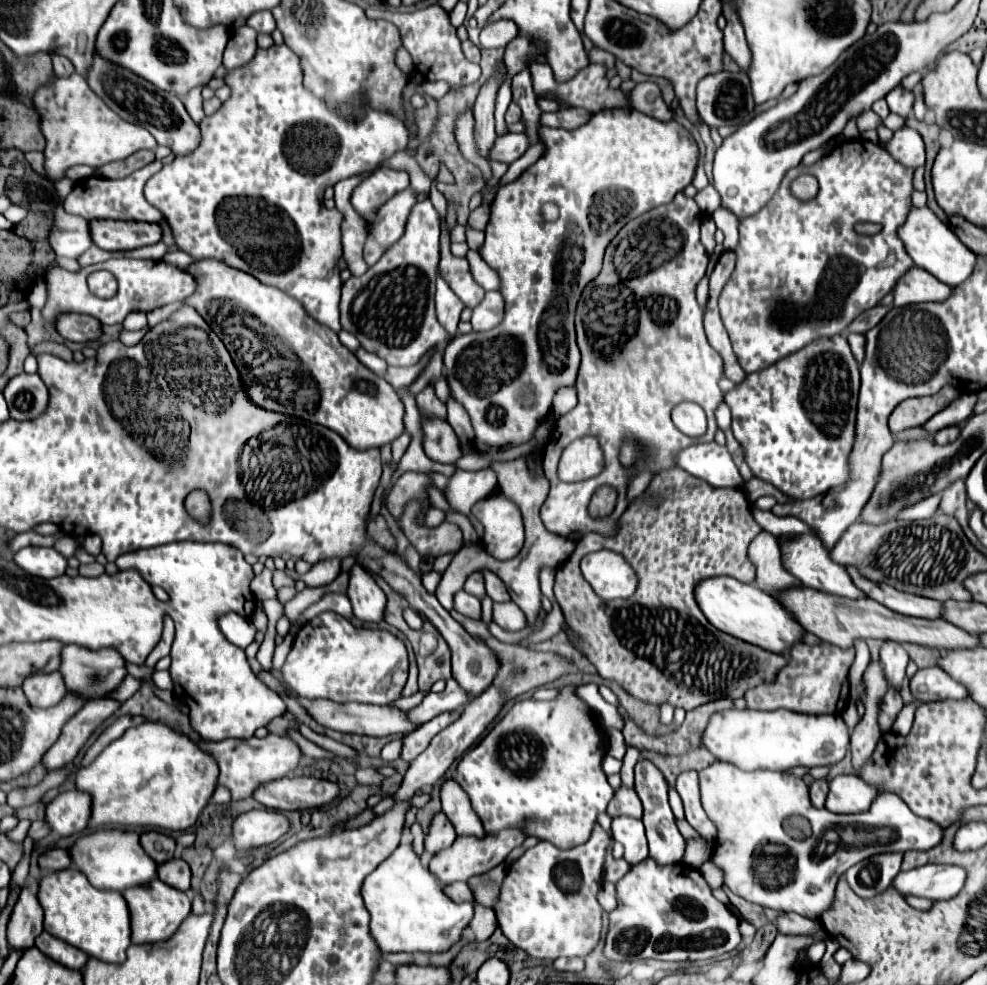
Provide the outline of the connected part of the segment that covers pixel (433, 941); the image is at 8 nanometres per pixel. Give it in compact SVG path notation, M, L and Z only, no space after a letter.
M397 846L397 850L365 878L361 896L371 914L371 938L381 952L443 952L461 938L463 928L467 928L473 918L473 904L455 904L449 900L441 890L441 882L427 870L427 864L415 856L411 846Z

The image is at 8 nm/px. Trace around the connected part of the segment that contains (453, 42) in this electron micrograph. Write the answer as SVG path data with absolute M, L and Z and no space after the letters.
M429 6L423 10L415 10L415 12L389 12L389 10L367 8L365 14L367 14L367 18L375 18L375 20L383 18L387 22L393 22L399 28L403 46L411 54L415 68L423 78L427 78L431 82L445 80L451 84L451 88L457 88L461 84L473 84L479 80L481 67L479 64L471 64L463 58L461 42L455 34L455 28L449 22L449 14L443 8Z

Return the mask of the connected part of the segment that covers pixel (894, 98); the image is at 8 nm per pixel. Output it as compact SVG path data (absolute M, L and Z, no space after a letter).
M893 88L889 94L887 94L887 104L889 104L889 110L893 112L893 114L899 114L899 116L903 116L903 118L907 118L909 114L911 114L911 108L913 108L913 100L915 100L915 96L913 96L913 92L909 92L909 90L903 90L903 88Z

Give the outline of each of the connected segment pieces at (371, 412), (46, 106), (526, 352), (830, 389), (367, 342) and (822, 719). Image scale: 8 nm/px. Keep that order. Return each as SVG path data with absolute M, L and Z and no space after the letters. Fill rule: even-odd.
M197 260L189 268L189 274L195 276L197 290L193 296L183 300L183 304L195 308L205 322L217 322L217 306L205 306L213 300L233 300L245 314L253 314L261 326L269 326L289 350L293 350L293 358L309 370L309 378L317 382L317 406L313 410L301 410L301 418L327 426L341 434L349 446L357 450L381 448L391 444L405 432L403 424L403 402L393 390L393 386L365 368L355 354L345 348L337 334L327 326L319 326L315 318L303 312L301 302L291 298L289 294L281 292L279 288L271 288L247 272L229 268L219 260ZM203 304L203 306L201 306Z
M71 74L69 78L53 76L47 86L39 86L35 94L35 106L41 114L41 132L45 134L45 168L47 174L55 180L61 174L77 164L89 164L99 168L113 160L123 160L137 150L157 148L155 138L143 128L119 118L105 102L87 86L81 74Z
M625 108L601 110L577 130L541 126L539 140L545 146L543 156L517 180L497 190L491 204L491 218L485 228L485 248L479 248L481 258L501 276L505 320L489 332L455 336L443 352L445 378L451 396L463 404L471 416L471 424L477 430L477 444L491 448L511 448L529 442L547 416L555 390L559 386L575 384L581 354L575 342L573 316L581 290L599 274L603 252L613 236L631 218L637 218L655 206L669 204L677 192L683 192L693 182L699 162L697 142L677 120L661 122ZM545 202L559 206L559 218L555 222L543 220L541 206ZM477 366L495 368L491 372L481 372ZM487 412L493 412L493 424L487 422Z
M845 336L819 338L803 350L781 358L773 366L745 376L733 390L725 392L731 408L731 430L743 448L743 456L753 476L771 482L785 496L805 500L825 494L831 486L839 486L849 476L849 454L855 438L853 402L857 402L859 366L851 354Z
M431 200L417 202L407 218L407 226L400 240L371 266L363 276L351 276L343 284L341 292L341 326L351 332L365 350L383 358L389 366L413 366L423 354L435 348L439 342L449 342L451 336L445 334L443 326L437 322L435 314L435 280L439 268L439 214Z
M723 710L711 716L703 736L703 748L707 748L715 760L729 762L745 772L753 770L777 770L783 772L793 766L833 766L841 762L849 748L849 728L841 714L797 714L789 710Z

